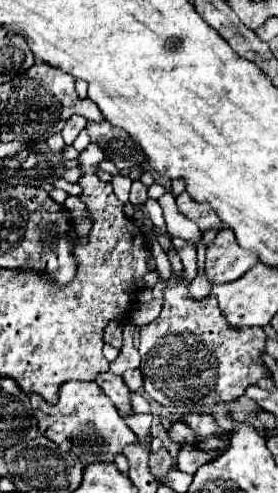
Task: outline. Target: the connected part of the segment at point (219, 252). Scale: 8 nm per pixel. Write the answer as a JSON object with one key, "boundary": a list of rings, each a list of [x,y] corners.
{"boundary":[[[225,227],[207,247],[205,273],[213,283],[229,283],[247,273],[255,263],[259,263],[259,255],[239,247],[235,233]]]}

